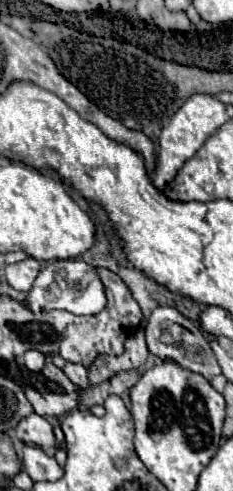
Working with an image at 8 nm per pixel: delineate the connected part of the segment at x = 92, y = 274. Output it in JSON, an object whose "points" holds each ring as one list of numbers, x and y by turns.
{"points":[[77,259,49,263,41,271,41,275,37,277,33,291,29,291,29,295,27,295,27,301,29,301,29,307,33,311,63,309,63,311,69,311,73,315,97,315,107,305,105,287,101,283,97,269,93,265,89,265,85,261,77,261]]}

